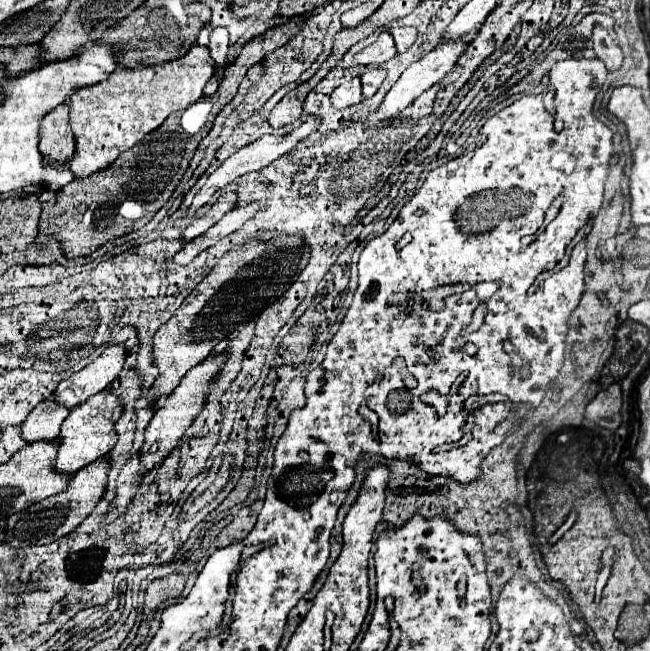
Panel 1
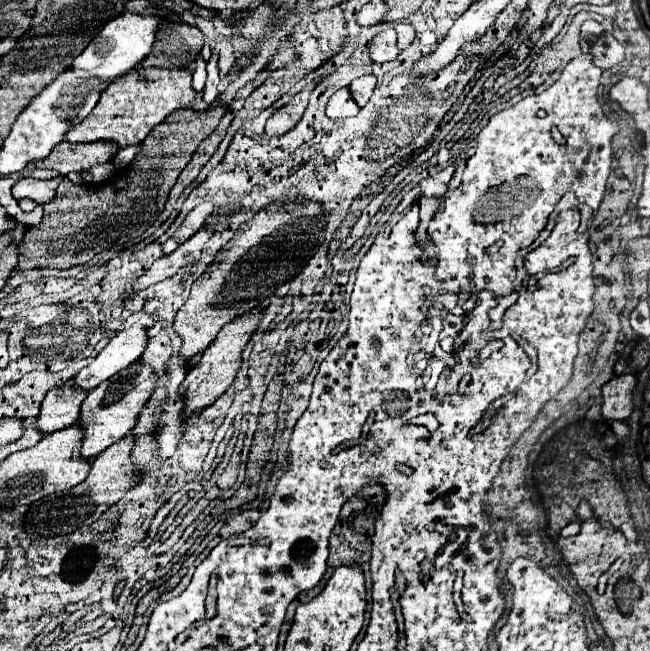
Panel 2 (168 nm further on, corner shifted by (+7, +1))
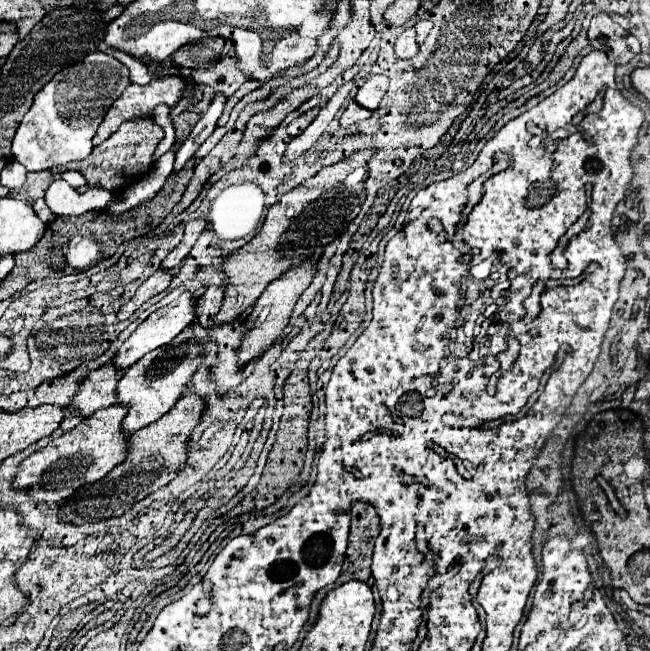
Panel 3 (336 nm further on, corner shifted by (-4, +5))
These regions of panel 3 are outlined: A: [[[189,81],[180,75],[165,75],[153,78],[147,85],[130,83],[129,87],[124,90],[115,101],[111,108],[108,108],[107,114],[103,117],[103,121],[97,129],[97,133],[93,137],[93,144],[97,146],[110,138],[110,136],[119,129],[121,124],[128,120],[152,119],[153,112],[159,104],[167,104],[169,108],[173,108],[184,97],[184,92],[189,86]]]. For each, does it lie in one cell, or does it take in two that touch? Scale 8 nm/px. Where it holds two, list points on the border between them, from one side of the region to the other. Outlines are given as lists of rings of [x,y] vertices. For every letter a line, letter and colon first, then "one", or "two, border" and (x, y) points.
A: one

